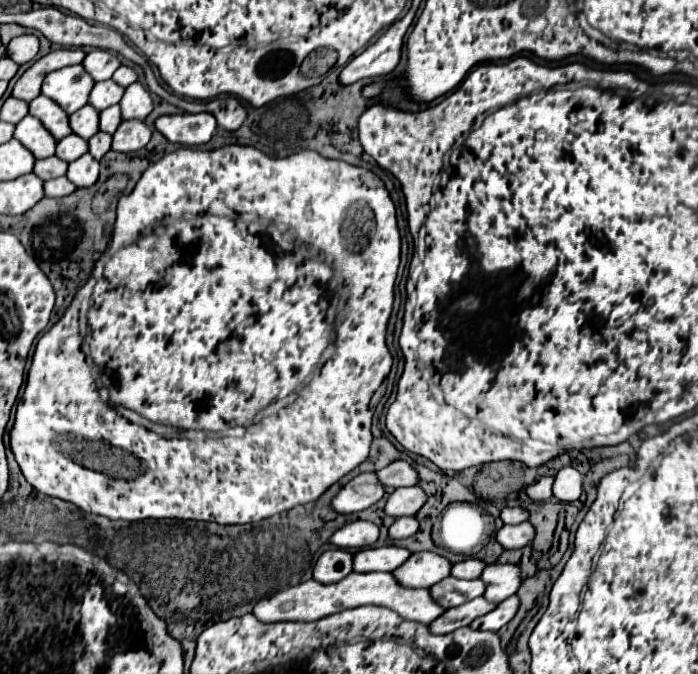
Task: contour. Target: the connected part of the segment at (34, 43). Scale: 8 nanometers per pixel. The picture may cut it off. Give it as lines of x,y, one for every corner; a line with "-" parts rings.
25,34
25,36
17,36
7,44
7,52
5,56
11,58
17,64
25,64
31,62
35,58
39,50
39,40
33,34

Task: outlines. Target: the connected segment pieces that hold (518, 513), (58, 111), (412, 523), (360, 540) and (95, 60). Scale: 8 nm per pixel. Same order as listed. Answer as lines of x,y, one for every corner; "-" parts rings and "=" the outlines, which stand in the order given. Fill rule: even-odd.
503,508
501,520
505,524
519,524
519,522
527,520
527,510
523,510
523,508
=
43,94
37,96
29,104
29,114
35,116
37,120
41,120
41,124
51,132
51,136
55,140
61,140
67,134
71,134
69,116
63,112
63,108
59,108
51,98
47,98
=
403,516
399,520
395,520
389,528
389,538
397,540
397,538
409,538
419,530
419,522
413,516
=
355,520
355,522
349,522
343,528
339,528
329,538
329,542
339,548
367,548
367,546
375,544
377,538
379,538
379,528
373,522
=
93,50
83,60
83,68
87,70
87,74
95,82
109,80
119,66
121,66
121,62
117,60
117,56
111,54
111,52
107,52
107,50

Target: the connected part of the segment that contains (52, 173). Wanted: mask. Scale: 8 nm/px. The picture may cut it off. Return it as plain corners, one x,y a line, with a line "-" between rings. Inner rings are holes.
57,156
43,158
43,160
37,160
37,162
35,162
33,172
35,172
35,174
39,174
39,178
41,178
41,180
59,178
59,176
65,176
65,172
67,172
67,162
59,160

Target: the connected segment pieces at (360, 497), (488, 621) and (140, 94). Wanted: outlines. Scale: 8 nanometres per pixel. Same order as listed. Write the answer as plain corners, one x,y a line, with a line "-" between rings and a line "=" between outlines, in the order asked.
363,472
347,482
331,500
331,508
339,514
353,514
373,506
383,498
383,486
377,482
375,474
=
509,596
507,600
499,602
491,612
475,618
469,626
473,630
491,630
491,632
497,632
501,626
505,626
517,612
519,608
519,598
517,596
=
133,82
131,86
125,88
119,106
123,120
145,120
153,110
153,100
147,88
143,88
139,82

